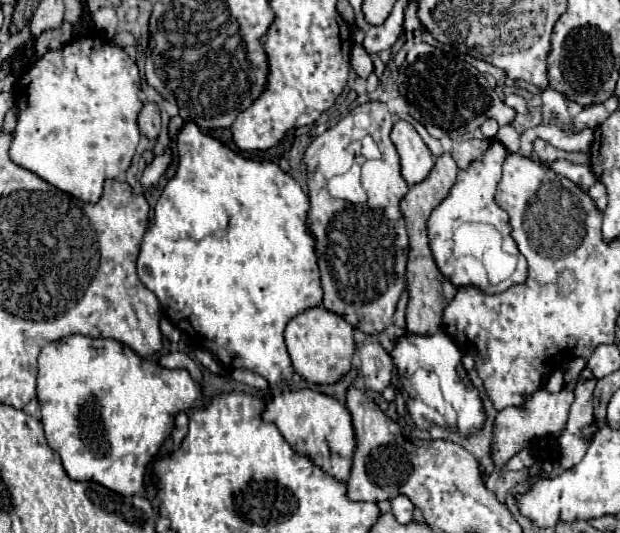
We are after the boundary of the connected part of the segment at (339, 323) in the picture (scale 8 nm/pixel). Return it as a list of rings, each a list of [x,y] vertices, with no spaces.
[[[311,307],[293,317],[285,327],[285,343],[295,373],[311,383],[335,383],[351,369],[351,359],[355,353],[353,327],[337,313],[325,311],[325,307]]]

